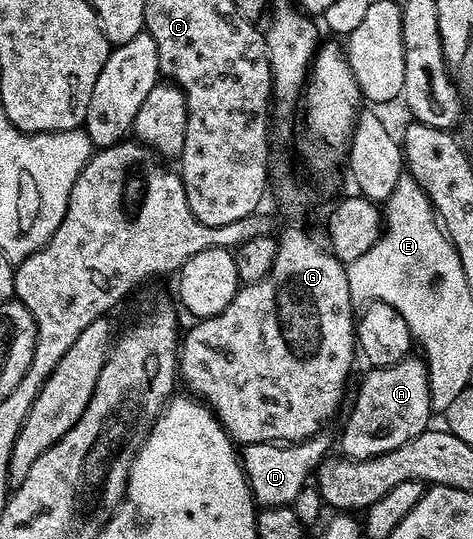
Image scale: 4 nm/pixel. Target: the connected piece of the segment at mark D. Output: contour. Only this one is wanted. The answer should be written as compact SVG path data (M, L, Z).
M321 430L316 435L295 442L254 442L243 445L238 455L244 467L244 477L252 492L252 499L257 507L273 508L274 506L290 506L303 488L309 487L314 473L329 455L328 447L333 447L334 440Z

